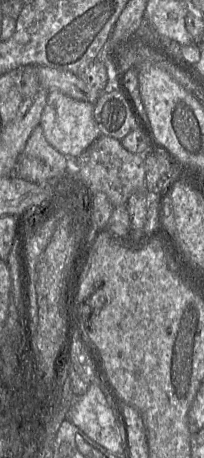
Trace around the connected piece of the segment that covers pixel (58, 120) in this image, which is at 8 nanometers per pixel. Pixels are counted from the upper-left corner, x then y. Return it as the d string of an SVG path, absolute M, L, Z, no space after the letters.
M57 90L49 91L39 125L50 145L68 159L75 159L101 135L93 113L92 103L75 100Z

